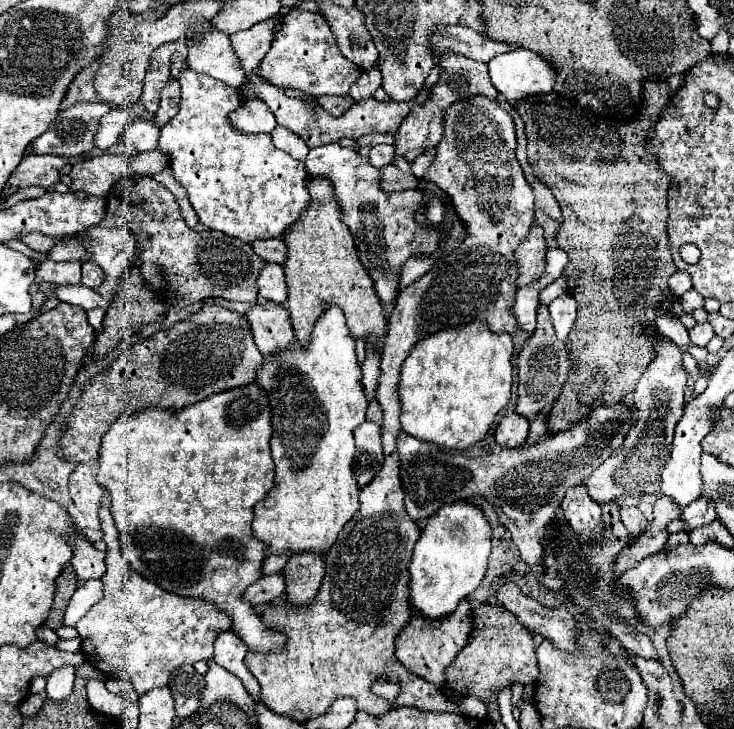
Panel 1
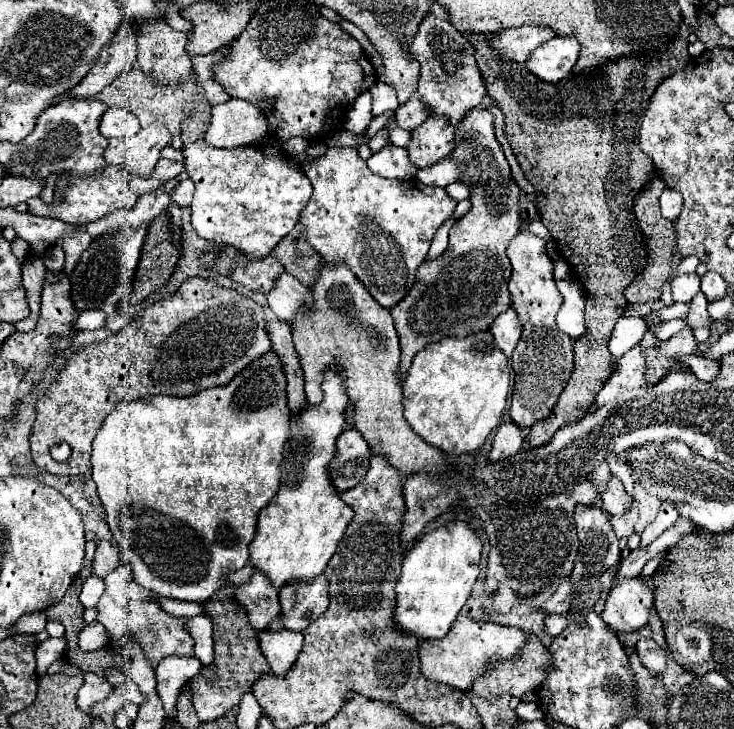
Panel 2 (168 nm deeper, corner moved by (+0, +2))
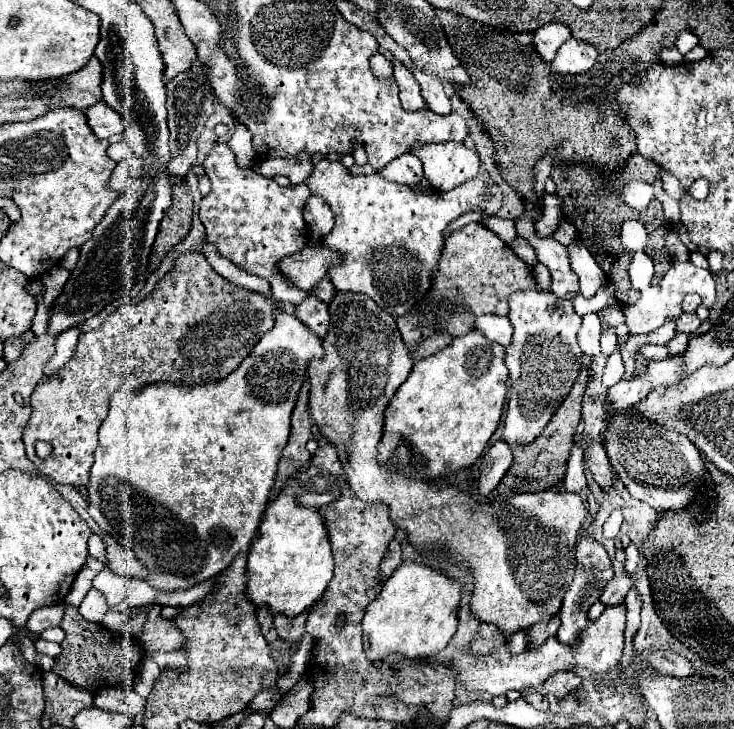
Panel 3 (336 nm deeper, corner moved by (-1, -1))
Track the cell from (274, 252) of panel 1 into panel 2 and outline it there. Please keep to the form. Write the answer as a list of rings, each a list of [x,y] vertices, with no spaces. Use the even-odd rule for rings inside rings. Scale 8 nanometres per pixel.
[[[296,225],[296,229],[292,229],[288,237],[284,237],[284,241],[272,249],[270,255],[276,257],[284,269],[304,285],[310,285],[316,279],[320,255],[316,255],[316,251],[306,243],[302,225]]]

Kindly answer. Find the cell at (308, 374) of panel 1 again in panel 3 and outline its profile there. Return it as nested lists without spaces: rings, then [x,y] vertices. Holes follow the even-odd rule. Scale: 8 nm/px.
[[[289,480],[285,486],[285,492],[267,506],[263,514],[263,522],[259,526],[259,538],[253,544],[249,558],[247,558],[247,584],[245,594],[247,600],[257,604],[255,608],[267,606],[271,614],[285,614],[285,616],[297,616],[311,608],[311,604],[321,596],[321,592],[327,588],[329,580],[333,578],[333,556],[331,556],[331,544],[321,520],[321,514],[313,508],[297,508],[293,504],[293,484],[297,480]]]

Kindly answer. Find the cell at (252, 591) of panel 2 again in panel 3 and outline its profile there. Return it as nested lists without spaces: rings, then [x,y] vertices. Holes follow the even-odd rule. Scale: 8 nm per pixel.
[[[259,608],[257,610],[257,622],[259,622],[261,632],[263,632],[267,642],[277,640],[277,632],[275,632],[275,626],[273,626],[273,616],[271,616],[271,612],[267,608]]]

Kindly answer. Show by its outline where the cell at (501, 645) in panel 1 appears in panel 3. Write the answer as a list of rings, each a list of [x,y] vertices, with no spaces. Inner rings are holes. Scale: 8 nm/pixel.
[[[557,672],[553,678],[549,678],[543,684],[545,692],[551,692],[553,696],[557,696],[559,700],[565,698],[567,694],[571,694],[573,690],[577,690],[581,686],[581,678],[575,672]]]

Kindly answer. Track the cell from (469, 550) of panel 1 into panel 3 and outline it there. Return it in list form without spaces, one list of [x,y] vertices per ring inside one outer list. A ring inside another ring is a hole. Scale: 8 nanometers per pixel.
[[[401,564],[393,576],[383,582],[379,596],[365,610],[363,634],[369,646],[369,652],[365,652],[369,662],[379,668],[393,652],[399,652],[407,660],[433,658],[449,644],[457,630],[459,592],[459,582],[453,582],[445,574],[427,568],[425,564]]]

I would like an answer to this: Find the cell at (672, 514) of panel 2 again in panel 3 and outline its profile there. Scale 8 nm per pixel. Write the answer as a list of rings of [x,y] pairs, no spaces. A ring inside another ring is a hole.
[[[629,544],[627,550],[625,550],[625,566],[623,568],[633,574],[635,568],[637,568],[637,564],[639,564],[639,550],[637,550],[637,546]]]

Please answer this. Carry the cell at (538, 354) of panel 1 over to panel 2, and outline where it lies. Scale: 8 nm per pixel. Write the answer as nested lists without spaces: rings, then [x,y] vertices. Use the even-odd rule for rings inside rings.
[[[520,231],[508,245],[508,259],[514,269],[508,289],[512,295],[512,305],[524,325],[522,337],[512,353],[516,385],[510,401],[510,417],[520,427],[532,427],[550,415],[560,393],[564,391],[574,367],[574,343],[568,335],[560,333],[554,323],[562,297],[556,289],[554,265],[546,253],[544,241],[530,231]]]

